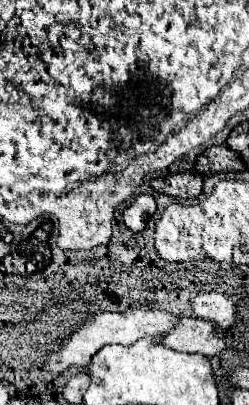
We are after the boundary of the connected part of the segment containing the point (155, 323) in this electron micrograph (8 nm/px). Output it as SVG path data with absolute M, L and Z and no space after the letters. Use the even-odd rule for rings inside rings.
M130 309L130 311L102 311L96 313L90 321L86 321L64 345L60 351L52 353L44 365L44 369L52 375L60 375L66 369L72 367L88 367L90 365L90 357L100 351L104 345L132 345L136 343L140 337L146 335L156 335L156 333L166 333L174 329L174 323L178 323L180 315L162 311L162 309Z

